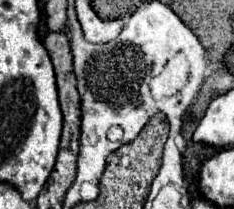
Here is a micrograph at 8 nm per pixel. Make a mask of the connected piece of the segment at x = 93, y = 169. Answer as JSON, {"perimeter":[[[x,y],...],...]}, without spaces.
{"perimeter":[[[79,158],[79,168],[77,168],[77,180],[75,180],[75,188],[79,188],[83,182],[93,182],[99,184],[101,174],[105,170],[105,160],[107,158]]]}

